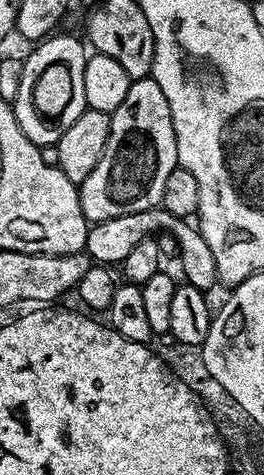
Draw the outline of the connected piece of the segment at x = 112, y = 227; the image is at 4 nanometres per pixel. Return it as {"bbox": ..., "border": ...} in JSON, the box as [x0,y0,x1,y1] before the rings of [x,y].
{"bbox":[85,206,219,290],"border":[[[160,206],[136,214],[124,214],[120,218],[112,218],[99,224],[90,224],[89,229],[85,255],[99,265],[121,265],[122,260],[128,258],[128,254],[136,246],[136,242],[153,237],[155,234],[170,233],[179,242],[180,264],[186,267],[185,279],[192,286],[203,290],[210,290],[213,284],[217,285],[219,283],[216,274],[216,258],[212,258],[212,249],[208,247],[208,242],[204,242],[202,233],[198,231],[193,223],[187,222],[181,216],[168,214]]]}

